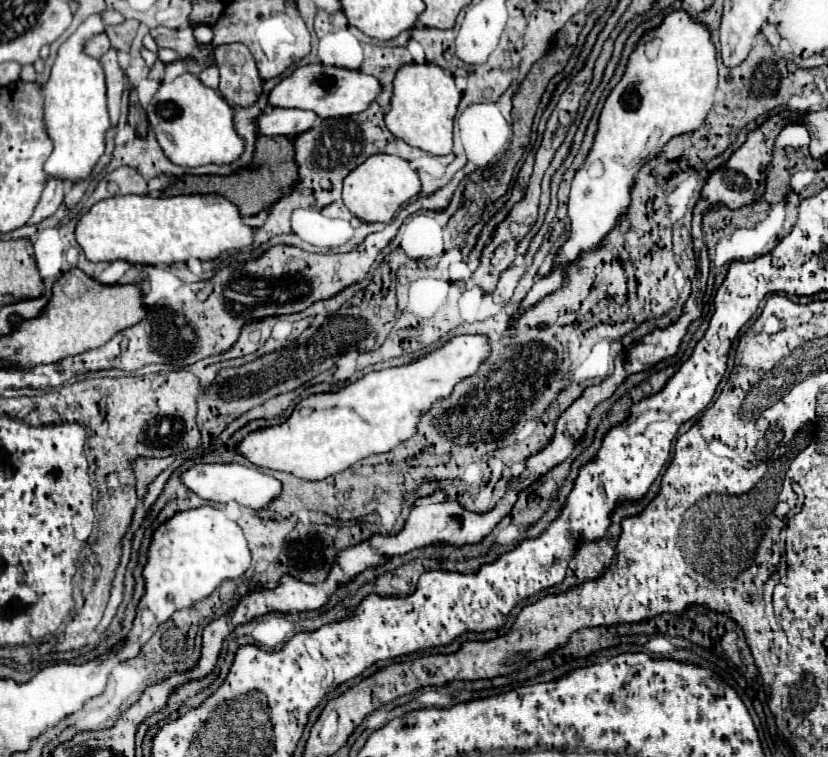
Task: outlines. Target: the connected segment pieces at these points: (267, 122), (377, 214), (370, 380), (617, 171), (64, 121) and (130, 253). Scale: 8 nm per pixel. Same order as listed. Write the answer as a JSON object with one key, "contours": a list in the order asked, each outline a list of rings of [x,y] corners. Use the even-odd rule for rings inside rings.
{"contours":[[[[266,107],[256,123],[262,135],[298,137],[300,133],[312,129],[316,121],[318,121],[318,115],[314,111]]],[[[372,155],[344,179],[344,205],[366,223],[390,223],[404,203],[422,191],[418,173],[408,161],[394,155]]],[[[458,335],[450,341],[446,341],[440,349],[426,355],[424,359],[418,359],[418,361],[402,365],[402,367],[372,371],[336,393],[320,393],[320,395],[312,395],[312,397],[300,401],[286,423],[250,433],[238,445],[238,451],[258,467],[286,471],[286,473],[292,473],[306,481],[322,481],[330,475],[336,475],[336,473],[352,467],[360,459],[366,459],[366,457],[378,455],[378,453],[388,453],[394,447],[402,445],[404,441],[412,439],[416,435],[416,425],[420,421],[420,415],[426,413],[434,401],[440,401],[440,399],[446,399],[448,395],[452,395],[456,383],[472,377],[478,371],[478,367],[482,365],[482,361],[488,359],[488,355],[490,355],[488,337]]],[[[674,11],[670,13],[662,25],[654,31],[648,31],[634,53],[630,55],[626,73],[622,81],[614,87],[610,97],[606,99],[606,105],[602,109],[600,121],[598,121],[598,131],[594,145],[584,161],[584,165],[578,169],[572,181],[570,189],[570,199],[568,199],[568,219],[570,219],[570,237],[560,245],[560,249],[554,255],[554,267],[548,275],[540,277],[534,281],[532,289],[526,293],[522,299],[516,317],[520,317],[524,311],[528,311],[532,305],[540,303],[544,297],[550,293],[558,291],[564,285],[564,277],[568,267],[580,259],[584,253],[596,251],[604,247],[604,241],[612,229],[618,227],[620,219],[628,213],[628,207],[632,203],[630,191],[634,185],[634,177],[640,171],[640,167],[646,161],[658,159],[662,147],[676,135],[682,133],[692,133],[702,127],[706,121],[712,103],[714,103],[714,93],[716,93],[716,79],[718,79],[718,67],[716,67],[716,49],[710,41],[710,31],[696,23],[686,11]]],[[[100,15],[88,17],[60,47],[52,73],[42,89],[44,95],[44,127],[54,143],[54,151],[44,163],[44,173],[52,179],[80,183],[90,177],[98,159],[106,151],[106,131],[110,129],[106,109],[106,83],[98,59],[84,55],[82,43],[106,31]]],[[[124,195],[96,203],[76,225],[76,239],[88,261],[126,261],[136,265],[174,265],[188,259],[212,261],[228,249],[242,249],[254,243],[254,229],[244,223],[240,209],[220,195],[178,195],[178,197],[150,197]]]]}

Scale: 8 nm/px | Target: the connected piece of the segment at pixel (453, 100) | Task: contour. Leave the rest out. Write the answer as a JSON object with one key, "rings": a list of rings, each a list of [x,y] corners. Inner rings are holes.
{"rings":[[[434,63],[404,65],[394,79],[394,95],[386,113],[386,127],[402,141],[432,155],[448,155],[452,151],[454,115],[462,93],[458,91],[450,71]]]}

